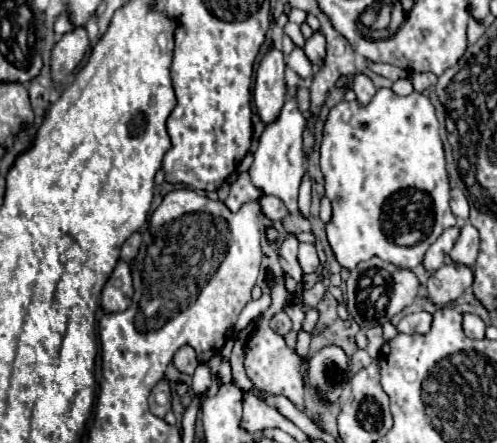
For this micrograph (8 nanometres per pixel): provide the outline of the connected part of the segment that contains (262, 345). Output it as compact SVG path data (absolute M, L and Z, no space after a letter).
M272 283L272 305L268 311L262 313L262 323L256 329L256 333L248 339L246 343L246 373L252 379L252 383L258 389L264 389L268 393L276 393L276 395L284 395L288 397L298 409L304 409L304 381L302 381L302 371L304 371L304 361L294 353L294 349L286 347L286 341L282 335L274 333L268 325L270 317L278 311L282 311L282 307L288 303L288 291L284 287L284 283Z

